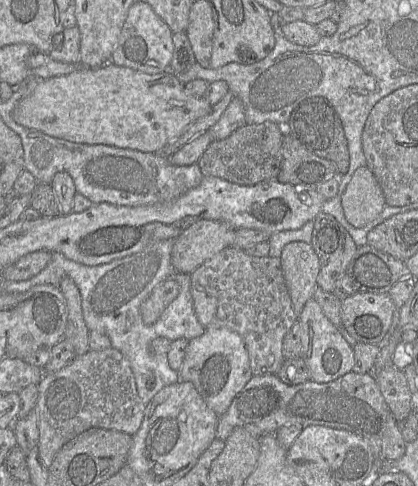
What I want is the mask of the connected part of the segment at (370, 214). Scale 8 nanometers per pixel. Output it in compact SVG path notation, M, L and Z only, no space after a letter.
M365 165L353 173L341 196L346 220L362 227L376 218L386 205L382 189L371 170Z

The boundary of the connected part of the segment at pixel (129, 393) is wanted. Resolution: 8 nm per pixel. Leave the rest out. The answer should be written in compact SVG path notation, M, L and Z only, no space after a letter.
M113 347L89 350L63 369L44 374L38 391L38 449L47 468L66 443L88 429L111 429L134 436L142 426L146 405L138 395L129 361Z

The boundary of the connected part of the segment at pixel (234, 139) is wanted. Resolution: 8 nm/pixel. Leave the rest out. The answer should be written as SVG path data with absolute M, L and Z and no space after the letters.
M266 121L245 124L222 140L214 140L197 164L204 177L214 176L239 185L255 185L267 180L277 180L282 164L281 126Z

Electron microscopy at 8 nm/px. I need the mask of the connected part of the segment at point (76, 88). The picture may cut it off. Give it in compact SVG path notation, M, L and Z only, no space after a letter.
M108 62L99 68L80 68L64 76L40 80L33 92L18 103L12 117L21 126L70 142L154 153L177 139L192 122L211 109L204 97L188 95L184 85L169 72L147 74Z

